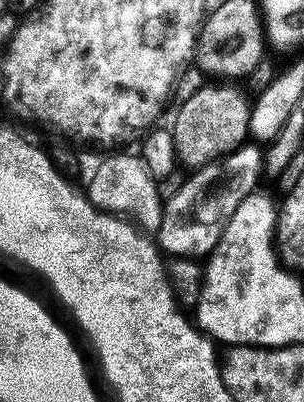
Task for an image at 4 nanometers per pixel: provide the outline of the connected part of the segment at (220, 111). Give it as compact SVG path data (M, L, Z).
M210 83L214 85L206 85L203 89L198 89L194 94L191 95L190 98L187 99L186 102L183 103L182 106L178 109L178 114L174 117L174 125L172 124L172 132L174 134L174 142L176 143L176 155L178 156L179 162L184 166L187 165L187 170L197 171L202 168L203 165L210 165L214 162L220 162L223 157L229 156L230 153L235 153L238 149L241 149L244 142L247 140L249 131L250 131L250 107L251 102L246 101L246 97L241 93L238 89L233 89L233 84L230 83Z

